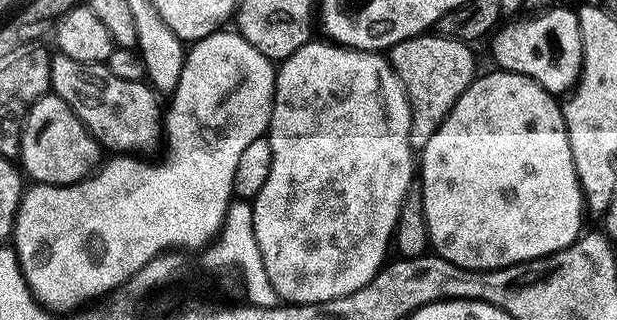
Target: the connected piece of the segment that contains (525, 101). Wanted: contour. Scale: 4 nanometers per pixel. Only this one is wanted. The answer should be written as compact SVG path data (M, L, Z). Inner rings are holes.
M498 71L494 75L475 78L468 90L458 98L452 113L440 125L436 137L428 141L426 150L420 155L420 180L424 189L424 209L426 210L427 229L433 250L447 259L452 265L464 271L499 271L505 267L518 267L521 263L531 263L568 249L578 242L584 234L582 218L587 218L586 197L576 173L576 161L572 157L572 145L566 132L566 117L559 100L548 94L540 84L534 83L523 75L512 75L509 71Z

